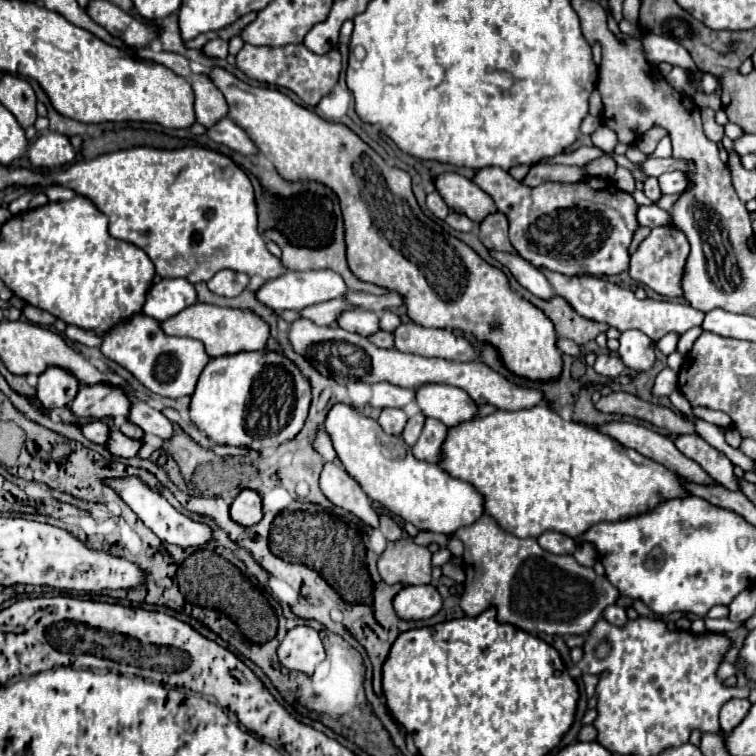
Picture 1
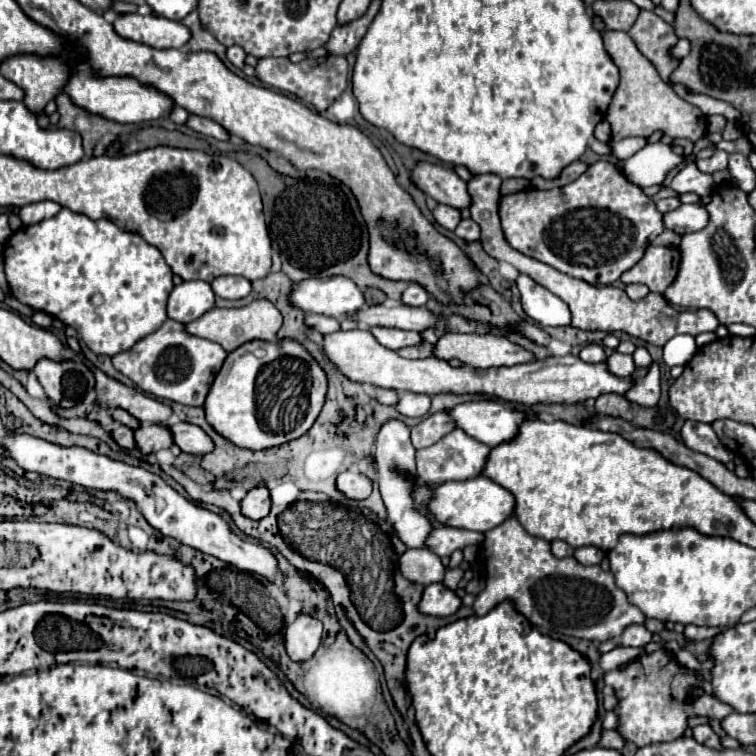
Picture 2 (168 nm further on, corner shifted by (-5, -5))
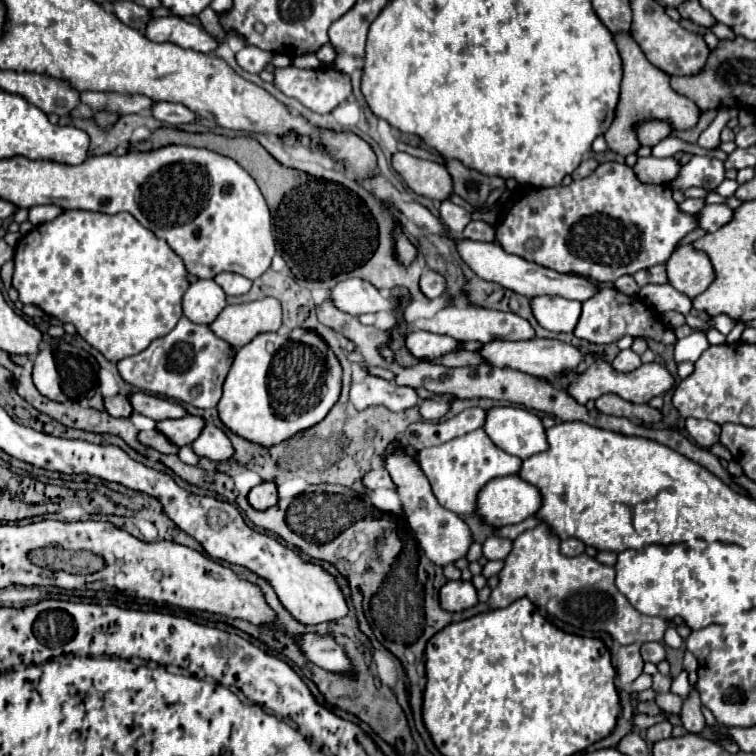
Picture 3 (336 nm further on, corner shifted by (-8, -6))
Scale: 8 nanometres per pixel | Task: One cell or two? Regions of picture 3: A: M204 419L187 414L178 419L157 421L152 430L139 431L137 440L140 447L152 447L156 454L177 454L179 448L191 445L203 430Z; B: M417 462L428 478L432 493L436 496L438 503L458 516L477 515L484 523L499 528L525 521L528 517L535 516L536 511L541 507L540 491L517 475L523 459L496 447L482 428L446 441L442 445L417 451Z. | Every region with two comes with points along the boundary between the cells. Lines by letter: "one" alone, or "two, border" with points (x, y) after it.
A: two, border (155, 429), (161, 432), (178, 448)
B: two, border (516, 474), (510, 473), (495, 476), (488, 480), (476, 493), (475, 514)

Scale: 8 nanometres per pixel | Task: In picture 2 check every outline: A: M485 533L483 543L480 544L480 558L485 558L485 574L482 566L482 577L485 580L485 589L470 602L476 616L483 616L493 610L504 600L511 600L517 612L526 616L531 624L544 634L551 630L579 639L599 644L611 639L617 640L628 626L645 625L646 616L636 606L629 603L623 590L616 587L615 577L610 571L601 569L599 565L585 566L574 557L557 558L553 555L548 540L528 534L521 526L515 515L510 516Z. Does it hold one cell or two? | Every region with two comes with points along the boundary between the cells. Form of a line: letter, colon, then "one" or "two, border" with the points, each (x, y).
A: one

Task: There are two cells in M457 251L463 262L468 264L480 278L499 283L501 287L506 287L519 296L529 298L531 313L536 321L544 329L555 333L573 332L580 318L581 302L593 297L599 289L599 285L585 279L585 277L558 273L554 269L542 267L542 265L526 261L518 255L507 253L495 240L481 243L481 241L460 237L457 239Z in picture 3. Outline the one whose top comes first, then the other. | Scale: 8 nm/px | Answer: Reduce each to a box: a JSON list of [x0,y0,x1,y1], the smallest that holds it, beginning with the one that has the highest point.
[[457,237,599,302],[529,296,581,333]]

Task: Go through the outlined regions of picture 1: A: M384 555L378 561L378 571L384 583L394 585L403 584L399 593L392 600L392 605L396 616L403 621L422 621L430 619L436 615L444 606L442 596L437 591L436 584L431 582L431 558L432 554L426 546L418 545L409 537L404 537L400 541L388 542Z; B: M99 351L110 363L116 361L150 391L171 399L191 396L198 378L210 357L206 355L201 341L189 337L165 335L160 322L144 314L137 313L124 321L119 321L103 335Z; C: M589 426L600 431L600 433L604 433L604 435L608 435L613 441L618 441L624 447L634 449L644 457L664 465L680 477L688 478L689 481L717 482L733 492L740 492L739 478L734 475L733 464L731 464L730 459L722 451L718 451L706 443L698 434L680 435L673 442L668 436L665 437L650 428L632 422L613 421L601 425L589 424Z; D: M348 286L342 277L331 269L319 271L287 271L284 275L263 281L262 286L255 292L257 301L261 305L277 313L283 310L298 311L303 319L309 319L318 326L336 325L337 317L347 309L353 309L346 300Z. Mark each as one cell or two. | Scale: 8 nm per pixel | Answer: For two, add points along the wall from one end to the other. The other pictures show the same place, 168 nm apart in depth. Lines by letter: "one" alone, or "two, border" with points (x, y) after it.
A: two, border (431, 583), (417, 584), (404, 585)
B: one
C: two, border (674, 442), (674, 445), (686, 457), (693, 460), (713, 481)
D: two, border (343, 298), (340, 296), (309, 304), (298, 311)

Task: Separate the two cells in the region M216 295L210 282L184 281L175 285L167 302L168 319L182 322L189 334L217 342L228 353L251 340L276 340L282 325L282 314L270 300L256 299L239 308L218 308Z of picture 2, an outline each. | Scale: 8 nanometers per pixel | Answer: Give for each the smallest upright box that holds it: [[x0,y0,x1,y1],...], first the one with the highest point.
[[167,281,216,324],[185,299,282,353]]

